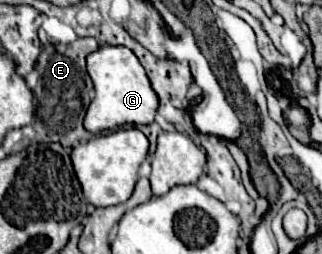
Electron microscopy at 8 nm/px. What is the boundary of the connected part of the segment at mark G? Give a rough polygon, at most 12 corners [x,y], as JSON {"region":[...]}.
{"region":[[132,50],[86,58],[88,132],[154,122],[158,96]]}

